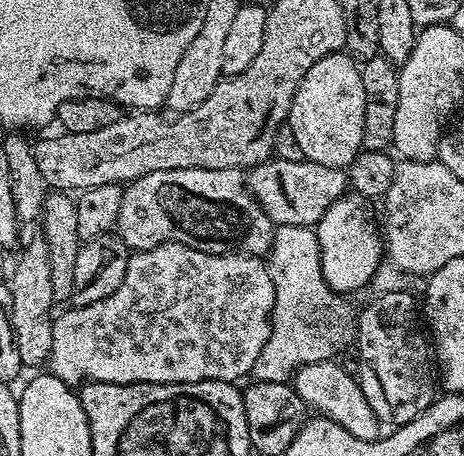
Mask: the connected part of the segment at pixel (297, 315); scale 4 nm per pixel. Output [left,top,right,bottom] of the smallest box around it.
[252,225,356,383]

